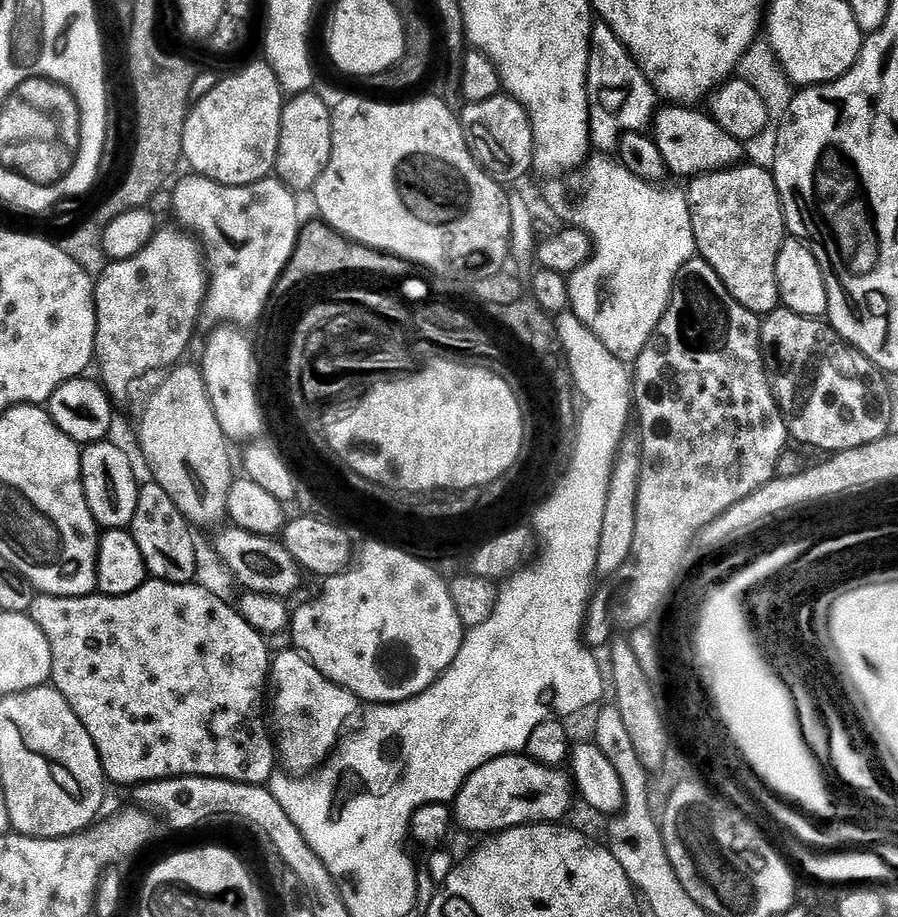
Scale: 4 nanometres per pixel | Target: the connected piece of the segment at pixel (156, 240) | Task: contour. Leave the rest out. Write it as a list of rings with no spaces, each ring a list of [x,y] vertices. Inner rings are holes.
[[[157,227],[140,252],[125,260],[111,261],[104,271],[95,277],[96,355],[94,360],[98,368],[100,364],[99,379],[108,395],[113,398],[126,395],[128,387],[139,376],[144,376],[155,368],[167,369],[175,365],[181,359],[179,356],[187,350],[188,343],[196,332],[200,312],[202,316],[208,291],[206,257],[195,235],[179,227],[176,228]]]

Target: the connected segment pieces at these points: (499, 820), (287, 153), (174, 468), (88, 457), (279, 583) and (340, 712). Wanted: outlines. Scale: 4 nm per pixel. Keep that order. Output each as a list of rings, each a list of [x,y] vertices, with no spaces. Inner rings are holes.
[[[513,754],[499,756],[497,760],[488,760],[481,768],[474,770],[464,780],[460,787],[460,793],[454,801],[454,824],[457,829],[465,828],[468,832],[484,832],[483,834],[495,834],[505,832],[507,828],[517,828],[523,824],[546,824],[556,822],[565,815],[568,808],[567,779],[559,776],[559,771],[553,770],[547,764],[540,764],[532,760],[526,754]]]
[[[315,91],[297,92],[285,99],[282,126],[278,138],[278,158],[275,175],[293,190],[311,189],[330,156],[332,145],[332,110],[329,101],[316,96]]]
[[[183,364],[167,373],[169,376],[153,390],[152,397],[144,404],[140,429],[136,432],[140,452],[152,471],[151,479],[174,498],[174,506],[182,510],[189,522],[223,521],[228,510],[228,487],[234,479],[232,460],[228,457],[230,441],[222,426],[218,426],[214,406],[204,385],[204,375],[199,367]]]
[[[99,440],[96,444],[83,445],[80,453],[82,466],[82,486],[86,494],[86,502],[90,506],[90,514],[96,519],[101,529],[127,529],[134,518],[134,510],[138,506],[140,484],[136,480],[136,472],[132,469],[132,460],[108,440]]]
[[[227,526],[217,536],[211,537],[218,558],[233,575],[235,583],[249,592],[270,594],[281,598],[291,597],[291,592],[300,584],[302,570],[294,557],[284,549],[279,539],[262,534],[250,534],[235,526]]]
[[[287,651],[275,653],[270,662],[270,684],[276,690],[270,700],[270,726],[283,769],[297,777],[311,775],[336,750],[344,724],[360,707],[360,701],[352,692],[330,682],[303,652]]]

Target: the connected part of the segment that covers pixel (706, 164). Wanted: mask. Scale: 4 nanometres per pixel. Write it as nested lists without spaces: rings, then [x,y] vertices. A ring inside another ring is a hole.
[[[664,106],[657,111],[651,125],[650,136],[656,141],[658,150],[661,151],[664,159],[665,169],[676,176],[691,178],[694,176],[705,176],[708,172],[719,172],[721,168],[729,168],[741,163],[745,145],[734,139],[718,122],[712,120],[707,111],[695,112],[692,106]]]

